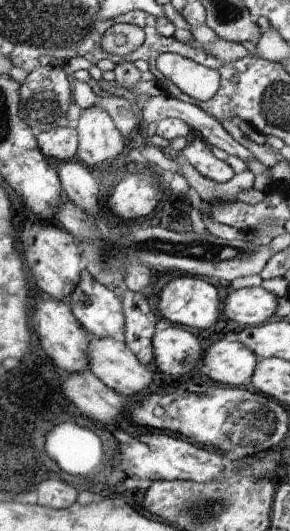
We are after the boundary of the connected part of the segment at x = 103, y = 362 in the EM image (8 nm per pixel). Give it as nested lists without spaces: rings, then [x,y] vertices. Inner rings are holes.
[[[90,336],[92,337],[92,353],[90,354],[92,363],[89,364],[89,370],[112,391],[121,397],[131,397],[131,395],[141,393],[153,383],[153,375],[157,370],[153,366],[143,365],[140,358],[129,350],[125,343],[117,341],[114,337],[99,339],[99,337]]]

